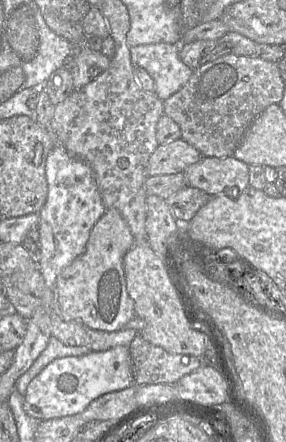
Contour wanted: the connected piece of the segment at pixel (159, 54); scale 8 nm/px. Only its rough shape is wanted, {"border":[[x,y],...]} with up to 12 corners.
{"border":[[179,45],[130,48],[133,66],[154,80],[162,101],[194,71],[181,61]]}

